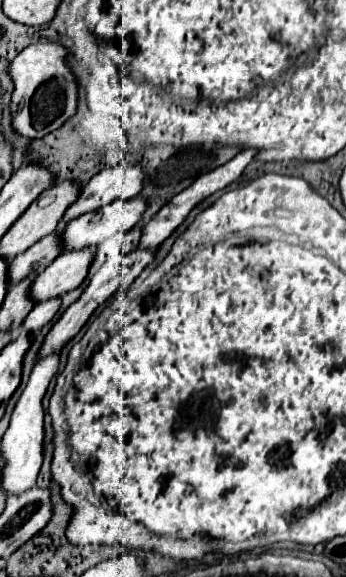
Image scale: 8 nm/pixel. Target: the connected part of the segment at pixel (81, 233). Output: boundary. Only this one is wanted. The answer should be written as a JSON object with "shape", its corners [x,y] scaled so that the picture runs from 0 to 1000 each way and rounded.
{"shape":[[[393,338],[370,348],[324,348],[266,369],[243,369],[208,380],[179,397],[185,432],[272,428],[324,407],[370,404],[428,362],[434,345]]]}

